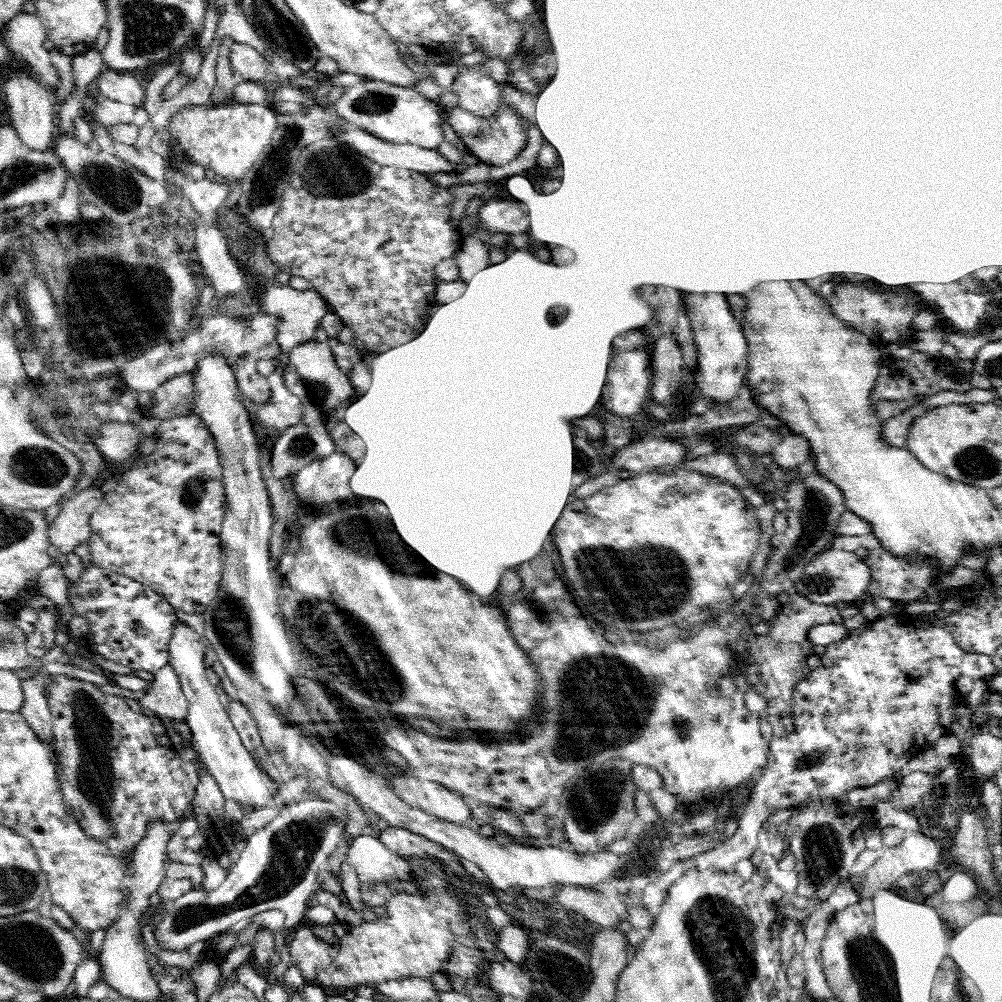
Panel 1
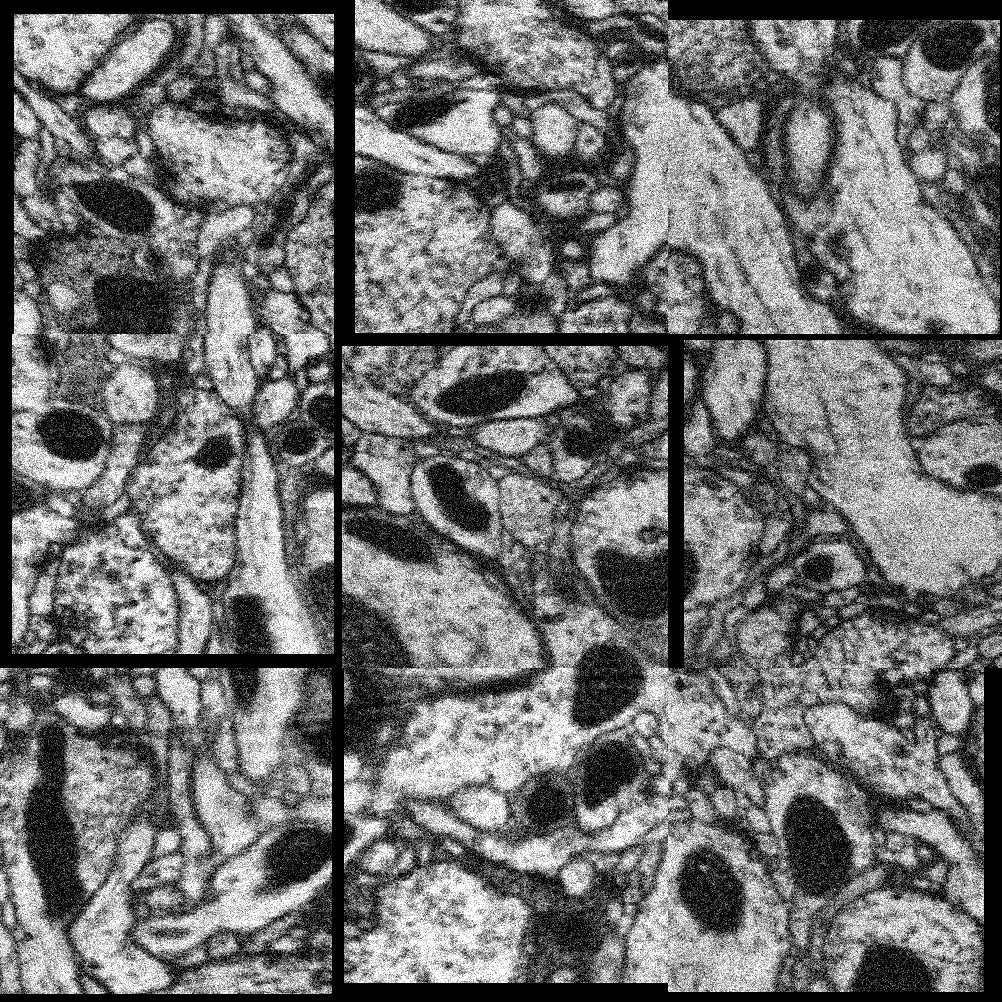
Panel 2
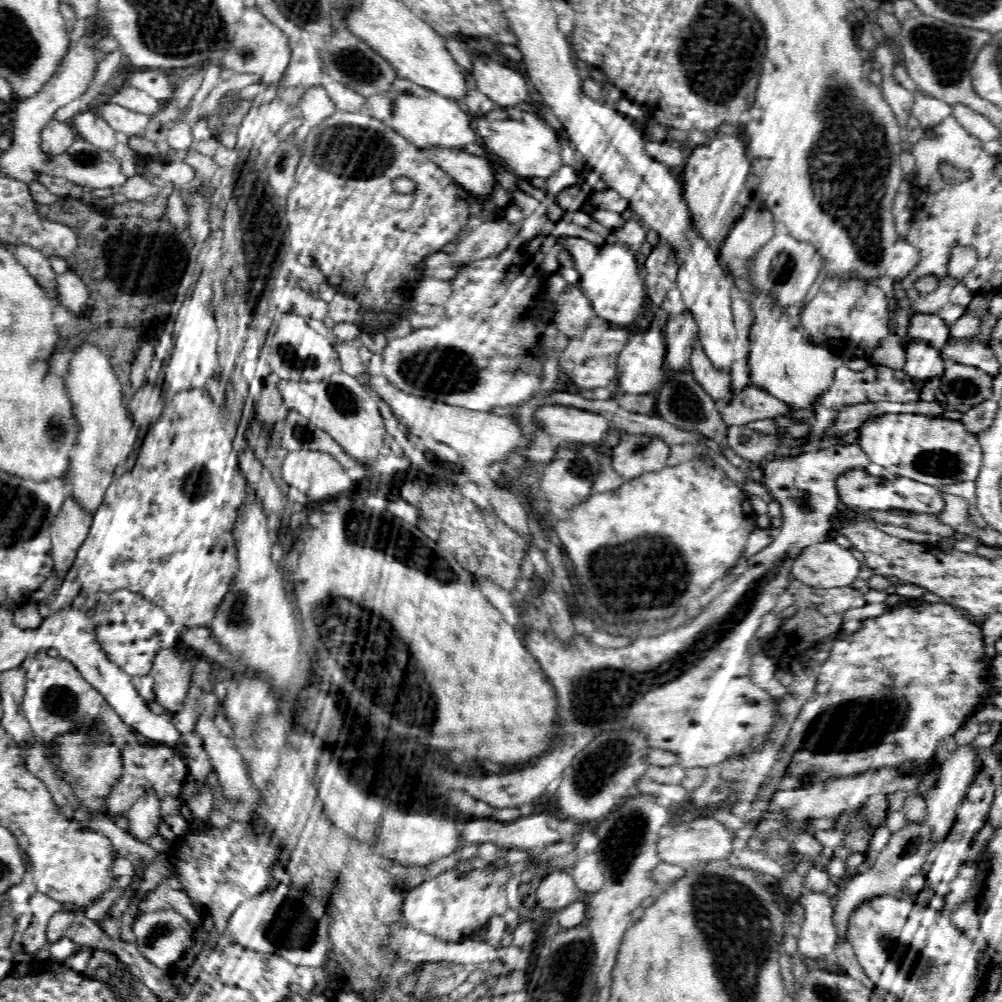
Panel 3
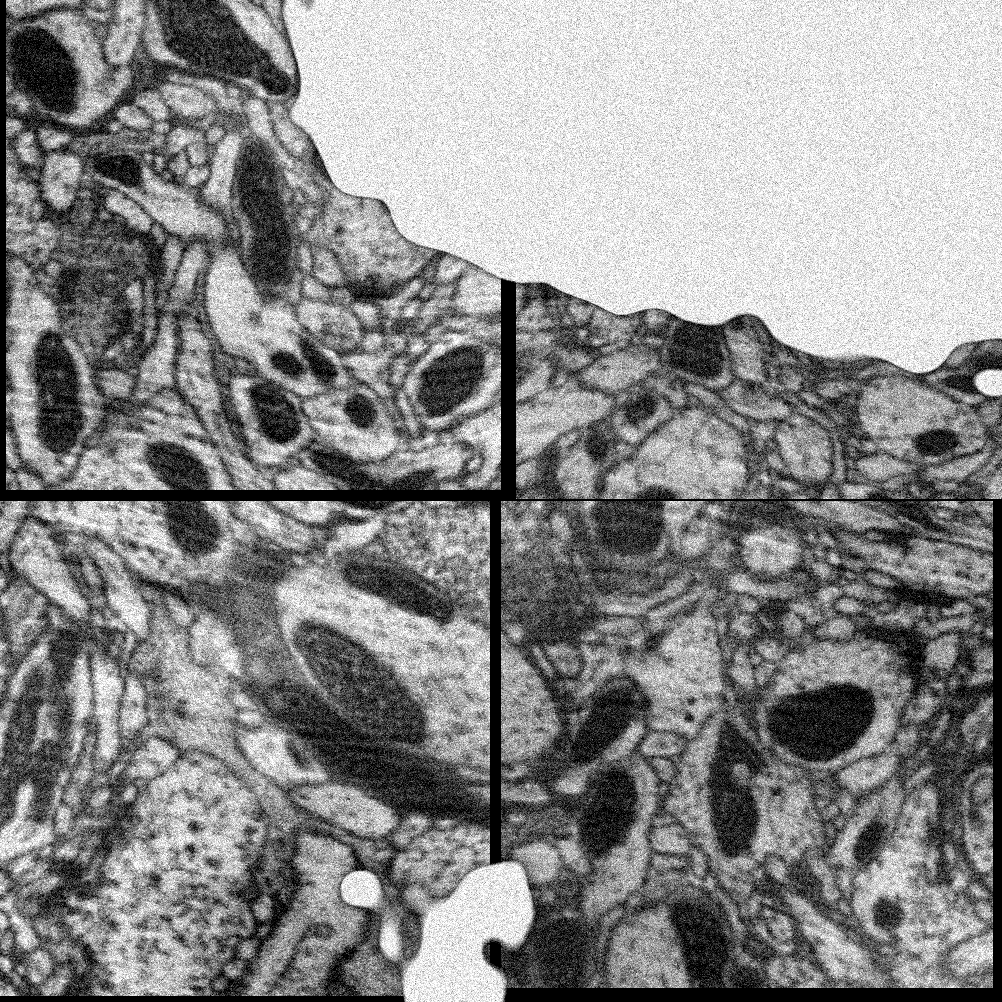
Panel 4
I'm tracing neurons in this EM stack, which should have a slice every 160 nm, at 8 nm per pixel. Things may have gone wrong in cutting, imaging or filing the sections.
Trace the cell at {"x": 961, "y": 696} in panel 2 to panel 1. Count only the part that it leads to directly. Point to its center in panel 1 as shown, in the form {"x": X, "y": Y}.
{"x": 989, "y": 753}

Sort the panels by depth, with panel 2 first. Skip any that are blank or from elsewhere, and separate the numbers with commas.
2, 1, 3, 4

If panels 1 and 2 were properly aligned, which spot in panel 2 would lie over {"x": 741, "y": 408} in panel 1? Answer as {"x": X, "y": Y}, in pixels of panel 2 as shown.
{"x": 755, "y": 404}

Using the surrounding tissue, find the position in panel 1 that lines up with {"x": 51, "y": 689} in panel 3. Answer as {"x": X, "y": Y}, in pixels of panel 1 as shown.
{"x": 65, "y": 676}

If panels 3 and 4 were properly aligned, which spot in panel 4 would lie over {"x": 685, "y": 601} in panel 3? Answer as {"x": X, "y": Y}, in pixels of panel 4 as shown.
{"x": 662, "y": 572}

